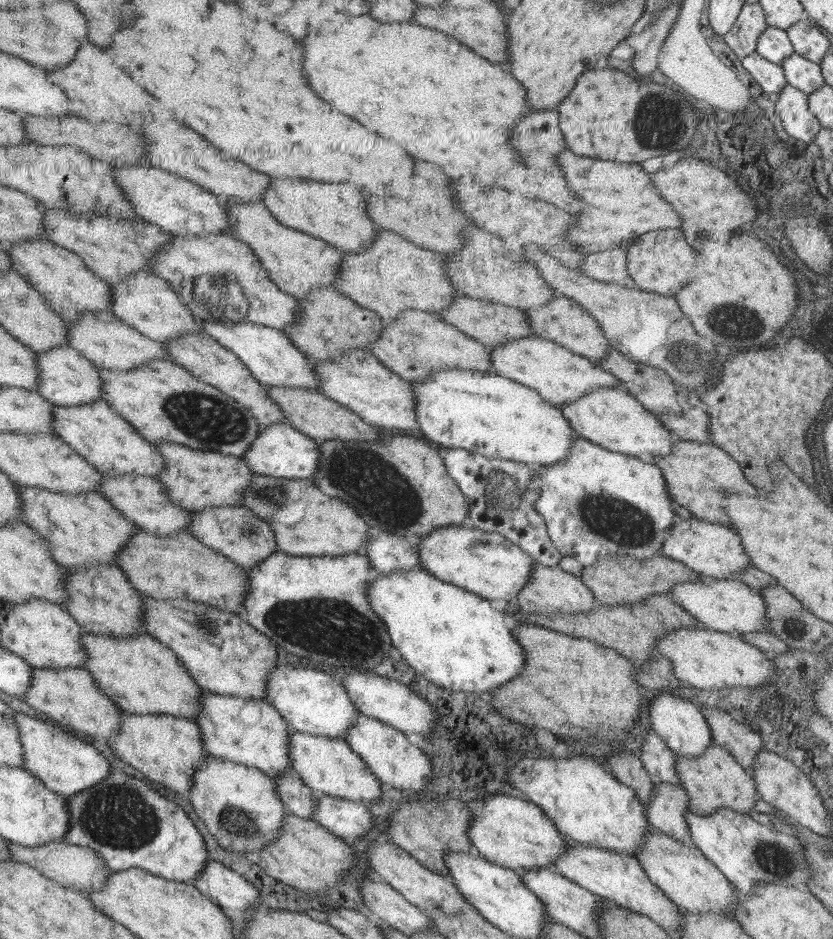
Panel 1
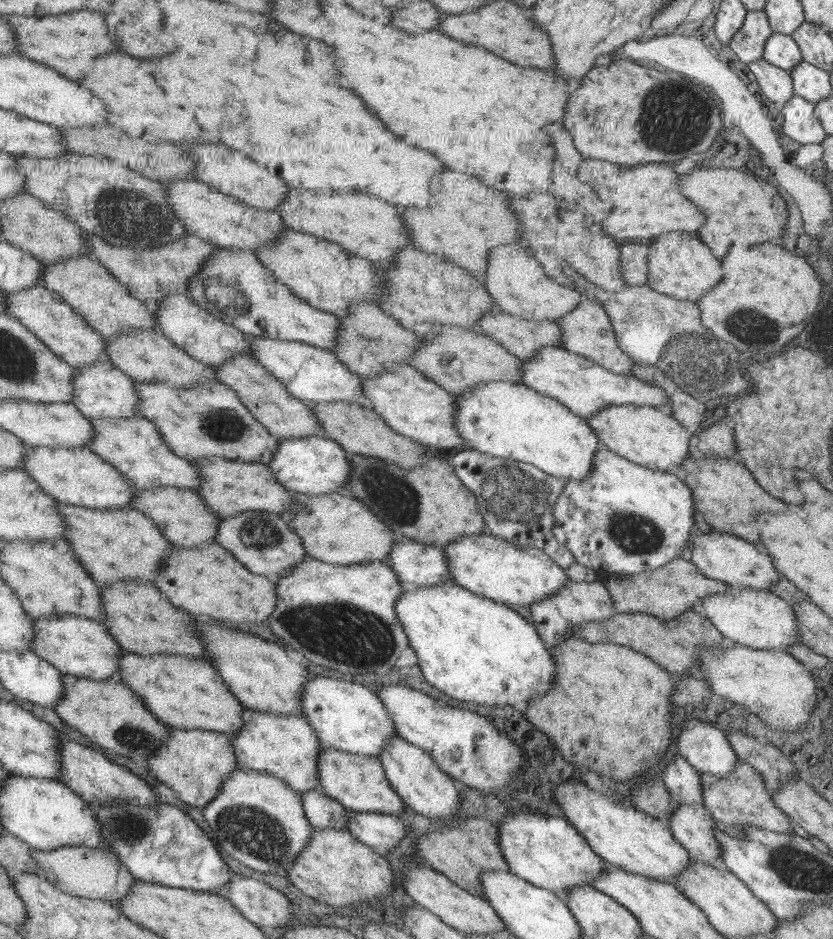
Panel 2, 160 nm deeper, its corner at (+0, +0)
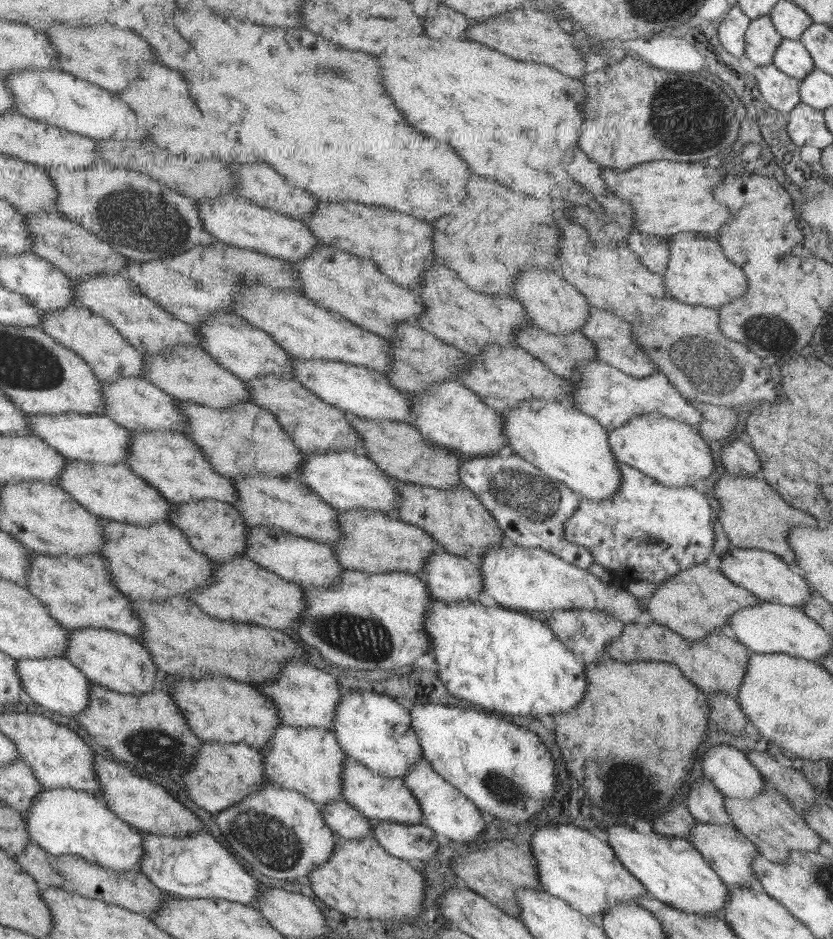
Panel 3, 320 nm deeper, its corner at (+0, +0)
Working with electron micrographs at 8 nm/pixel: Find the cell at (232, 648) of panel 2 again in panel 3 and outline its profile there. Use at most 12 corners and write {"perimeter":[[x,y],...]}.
{"perimeter":[[299,659],[253,684],[285,726],[332,730],[337,678]]}

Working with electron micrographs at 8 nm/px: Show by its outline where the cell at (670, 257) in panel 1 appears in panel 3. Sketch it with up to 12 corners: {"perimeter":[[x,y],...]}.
{"perimeter":[[677,234],[662,272],[671,297],[721,306],[748,282],[717,242]]}

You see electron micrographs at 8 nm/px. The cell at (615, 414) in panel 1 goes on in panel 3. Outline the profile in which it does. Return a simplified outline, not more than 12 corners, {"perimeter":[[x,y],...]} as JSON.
{"perimeter":[[632,416],[608,431],[617,463],[665,486],[715,470],[678,417]]}

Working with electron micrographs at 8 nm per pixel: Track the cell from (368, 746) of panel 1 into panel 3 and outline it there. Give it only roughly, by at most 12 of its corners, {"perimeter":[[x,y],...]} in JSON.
{"perimeter":[[423,757],[402,779],[436,837],[469,845],[489,819]]}

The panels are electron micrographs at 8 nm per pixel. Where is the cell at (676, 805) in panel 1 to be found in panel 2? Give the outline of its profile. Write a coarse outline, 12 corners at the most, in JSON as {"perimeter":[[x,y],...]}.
{"perimeter":[[678,804],[665,822],[692,860],[722,864],[714,820]]}

